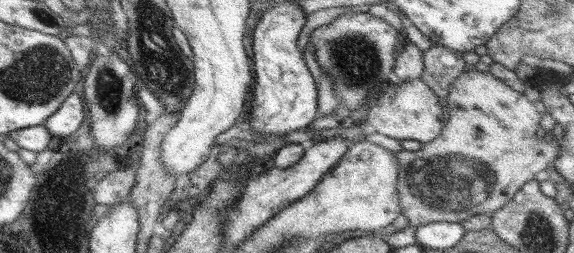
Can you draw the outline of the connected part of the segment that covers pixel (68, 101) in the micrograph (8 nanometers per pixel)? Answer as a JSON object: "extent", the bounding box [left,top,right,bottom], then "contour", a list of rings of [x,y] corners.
{"extent":[43,92,86,137],"contour":[[[73,92],[66,97],[62,105],[43,123],[45,129],[54,137],[71,136],[77,131],[86,115],[85,103],[80,96]]]}

